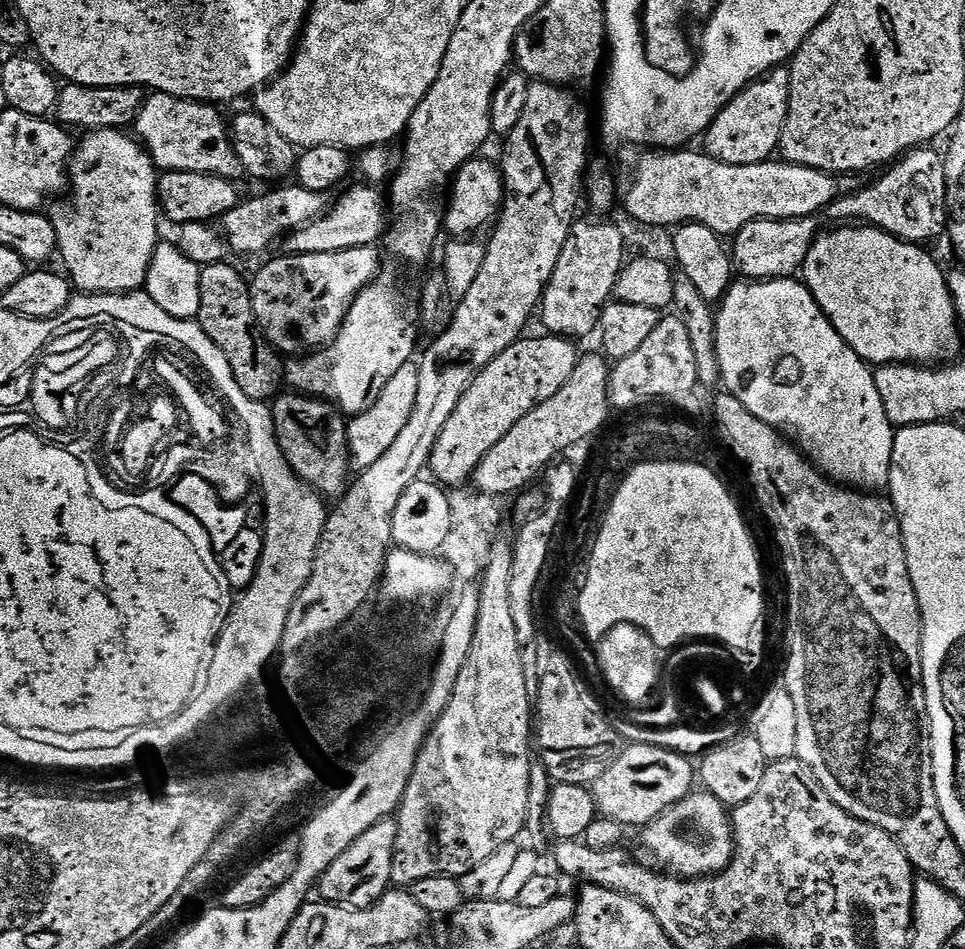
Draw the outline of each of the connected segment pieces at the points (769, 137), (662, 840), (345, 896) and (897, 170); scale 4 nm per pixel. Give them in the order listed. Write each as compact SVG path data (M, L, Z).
M787 67L771 68L765 76L746 85L725 108L716 115L705 133L702 146L708 155L727 165L765 163L779 149L790 102L790 74Z
M696 790L677 804L666 808L643 829L648 852L665 873L681 878L715 876L732 860L732 822L729 809L718 798Z
M380 820L366 834L362 834L324 871L318 881L318 892L329 904L342 904L349 908L370 908L389 891L392 884L392 859L396 845L396 821Z
M934 148L913 149L897 161L876 184L841 196L826 210L832 222L859 222L881 228L908 243L925 243L942 236L948 223L948 187L943 155Z

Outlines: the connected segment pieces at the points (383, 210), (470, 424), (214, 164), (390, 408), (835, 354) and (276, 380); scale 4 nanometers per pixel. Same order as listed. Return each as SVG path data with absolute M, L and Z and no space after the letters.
M361 184L350 189L344 196L340 197L338 202L326 213L318 216L310 224L303 226L301 230L289 233L282 242L283 251L287 255L304 255L306 253L336 253L342 250L373 247L383 234L387 231L390 222L390 208L387 197L379 193L377 187L369 184Z
M544 336L516 340L476 375L431 452L428 468L438 484L450 490L467 485L486 453L528 412L552 398L566 384L580 357L575 343L567 337Z
M153 91L145 99L136 116L134 132L137 139L151 155L161 171L210 173L236 182L245 175L244 166L231 143L227 119L220 112L217 116L176 116L176 103L180 98L168 93Z
M411 360L403 365L393 378L390 378L374 406L367 412L360 412L359 415L347 421L349 459L355 471L361 472L372 466L390 448L394 439L398 438L403 427L409 422L414 402L417 401L418 370L417 361Z
M796 278L736 282L720 300L714 313L717 360L723 387L728 387L725 388L727 395L738 398L738 402L742 402L742 406L746 406L746 410L750 410L750 414L754 414L754 418L762 418L762 422L766 422L787 437L829 480L853 490L887 489L888 480L892 477L892 451L896 438L893 424L888 421L886 410L883 409L882 397L878 394L878 387L875 385L873 369L841 338L838 330L834 330L834 326L828 321L826 314L812 296L808 285Z
M221 262L203 266L200 272L201 310L198 321L202 330L226 354L238 386L254 400L271 401L281 391L285 361L281 353L264 339L264 333L256 323L249 281L240 277L238 269Z

